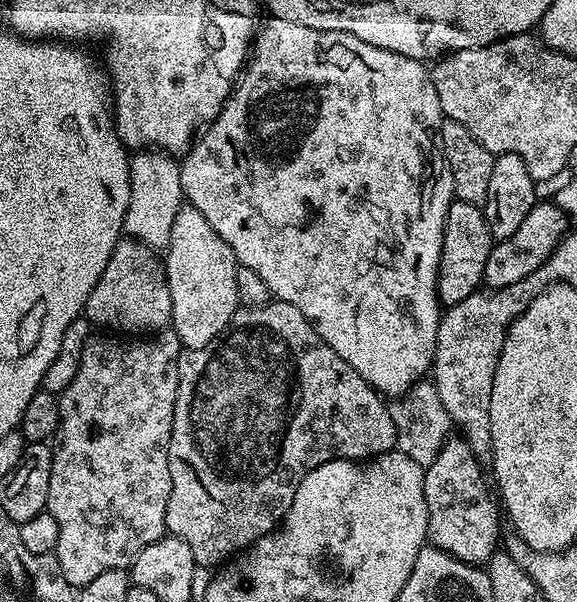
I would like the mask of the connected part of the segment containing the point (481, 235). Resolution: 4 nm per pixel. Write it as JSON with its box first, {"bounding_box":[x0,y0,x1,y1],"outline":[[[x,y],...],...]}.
{"bounding_box":[437,202,493,308],"outline":[[[452,202],[443,226],[443,244],[437,277],[439,301],[444,308],[457,305],[457,301],[465,301],[465,297],[480,290],[485,273],[485,261],[492,246],[493,240],[489,233],[489,225],[483,216],[482,206],[478,203]]]}

